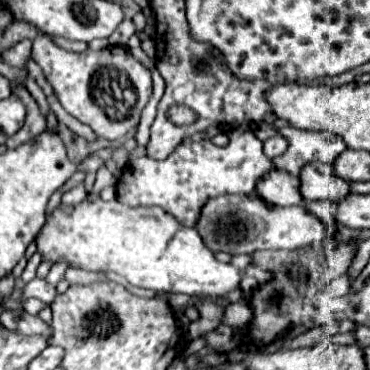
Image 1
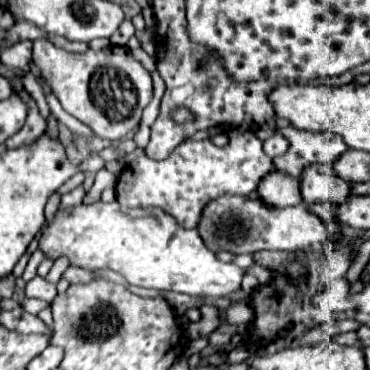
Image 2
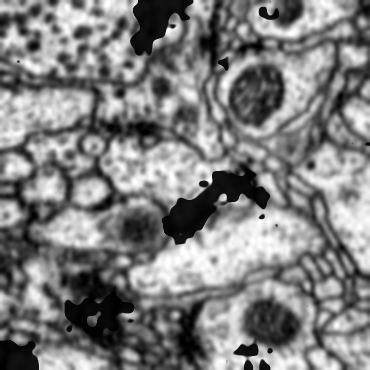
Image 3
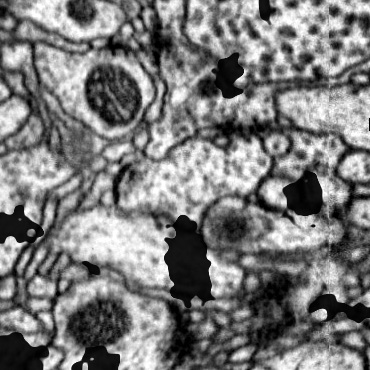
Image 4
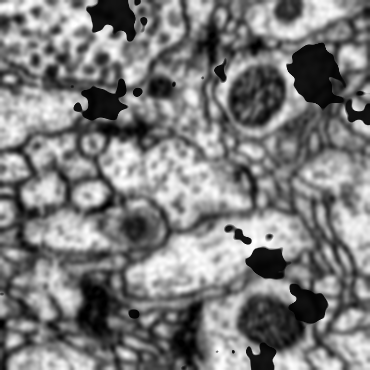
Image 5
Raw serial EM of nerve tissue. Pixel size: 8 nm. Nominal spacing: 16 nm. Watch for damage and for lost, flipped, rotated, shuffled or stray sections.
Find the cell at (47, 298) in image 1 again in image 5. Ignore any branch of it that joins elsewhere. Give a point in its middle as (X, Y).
(328, 285)

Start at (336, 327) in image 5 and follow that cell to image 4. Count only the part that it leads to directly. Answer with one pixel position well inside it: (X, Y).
(19, 319)

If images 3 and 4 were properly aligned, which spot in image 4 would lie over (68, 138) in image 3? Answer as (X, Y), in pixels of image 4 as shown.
(301, 138)

